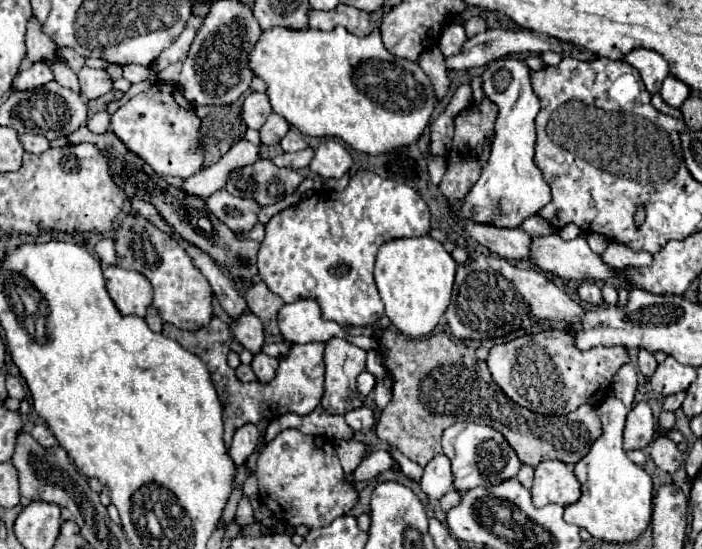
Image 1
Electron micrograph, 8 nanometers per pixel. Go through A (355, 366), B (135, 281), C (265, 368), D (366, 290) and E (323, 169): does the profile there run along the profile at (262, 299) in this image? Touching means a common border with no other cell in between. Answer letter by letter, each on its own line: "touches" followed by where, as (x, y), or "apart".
A: apart
B: apart
C: apart
D: touches (270, 289)
E: apart

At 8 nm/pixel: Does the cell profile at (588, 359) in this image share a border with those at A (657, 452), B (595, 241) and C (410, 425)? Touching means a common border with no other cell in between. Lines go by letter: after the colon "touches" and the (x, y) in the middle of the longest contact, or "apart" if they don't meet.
A: apart
B: apart
C: touches (526, 407)

